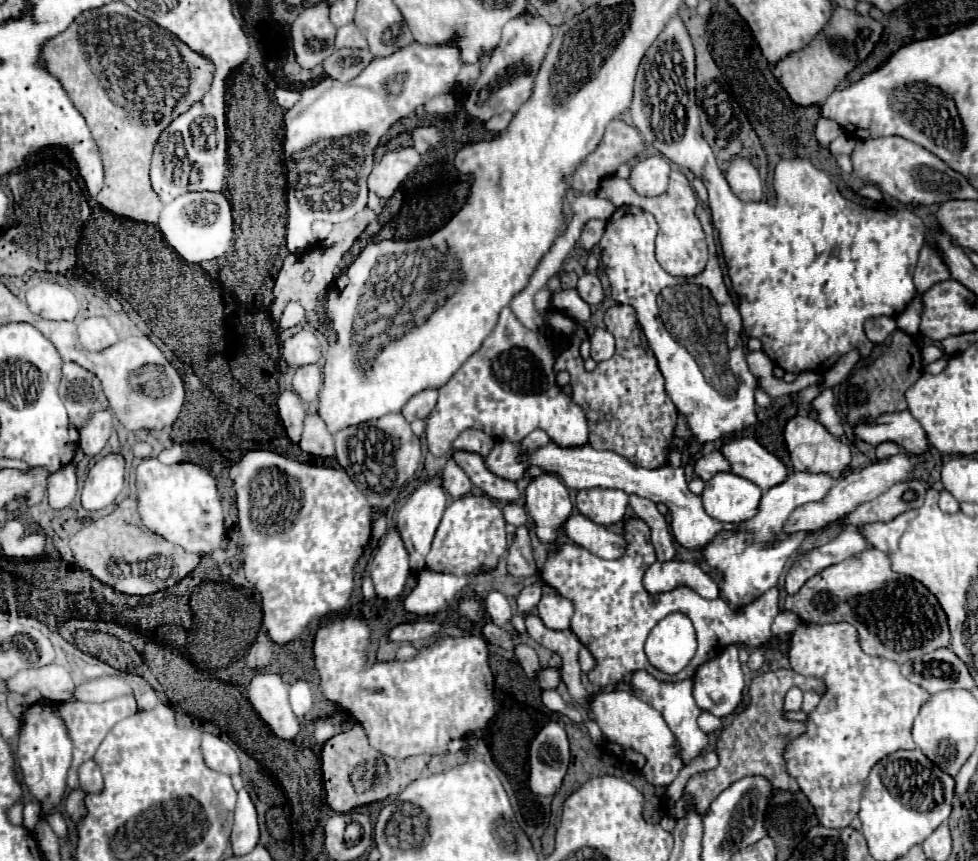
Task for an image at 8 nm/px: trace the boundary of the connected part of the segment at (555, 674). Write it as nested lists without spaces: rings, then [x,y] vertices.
[[[544,669],[538,679],[540,679],[542,689],[556,689],[558,683],[562,681],[560,679],[560,669]]]

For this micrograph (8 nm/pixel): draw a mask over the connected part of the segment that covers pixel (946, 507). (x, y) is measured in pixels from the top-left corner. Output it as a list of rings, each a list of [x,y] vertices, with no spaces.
[[[942,491],[940,493],[940,509],[944,511],[944,513],[956,513],[958,509],[960,509],[960,505],[958,505],[958,501],[948,493],[948,491]]]

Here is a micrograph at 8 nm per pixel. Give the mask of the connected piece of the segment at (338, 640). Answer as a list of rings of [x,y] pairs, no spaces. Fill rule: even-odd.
[[[340,617],[322,625],[314,639],[314,663],[320,673],[320,691],[324,697],[344,711],[348,711],[360,725],[364,727],[370,745],[394,759],[406,759],[420,753],[442,755],[446,753],[446,745],[450,739],[460,739],[468,733],[482,731],[488,721],[496,714],[494,701],[494,677],[490,671],[489,657],[497,653],[518,662],[512,651],[492,645],[480,635],[466,637],[442,637],[432,645],[420,647],[418,655],[410,661],[374,661],[368,663],[368,643],[370,643],[370,627],[362,617]]]

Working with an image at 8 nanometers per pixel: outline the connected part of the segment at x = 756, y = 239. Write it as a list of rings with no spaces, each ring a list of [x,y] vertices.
[[[672,17],[640,63],[630,113],[646,143],[678,167],[690,169],[704,181],[732,289],[740,299],[738,311],[742,315],[744,331],[748,337],[758,337],[764,345],[762,351],[772,359],[772,363],[790,373],[826,373],[850,349],[858,349],[862,357],[870,355],[874,345],[862,331],[864,321],[880,315],[898,317],[898,313],[902,313],[916,297],[910,273],[914,273],[924,241],[924,223],[908,209],[888,213],[884,209],[860,207],[854,201],[844,199],[830,177],[822,169],[816,169],[810,159],[802,157],[778,161],[773,177],[777,202],[774,207],[768,203],[740,201],[730,191],[710,145],[702,137],[694,89],[694,45],[684,23],[674,21]]]

